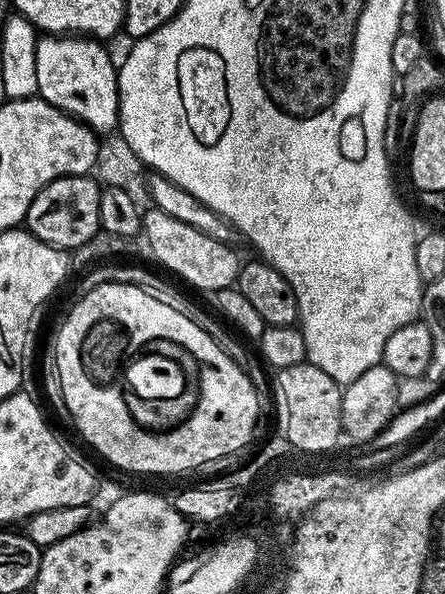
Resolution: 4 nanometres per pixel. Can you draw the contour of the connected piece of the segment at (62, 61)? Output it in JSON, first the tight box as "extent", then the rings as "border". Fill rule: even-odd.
{"extent":[36,34,118,133],"border":[[[43,34],[36,45],[37,98],[52,104],[65,115],[74,116],[96,133],[110,133],[118,125],[118,67],[102,47],[105,46],[99,40],[80,35]]]}

